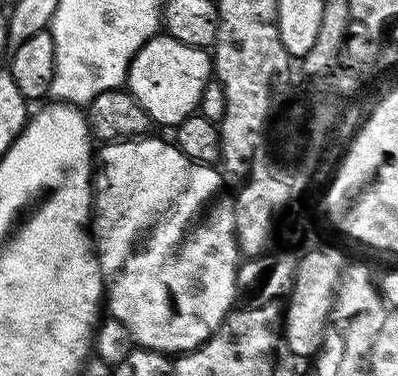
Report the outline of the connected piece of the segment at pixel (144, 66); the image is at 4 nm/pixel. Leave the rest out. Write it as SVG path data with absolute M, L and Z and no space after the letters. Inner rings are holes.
M157 34L131 60L125 87L155 125L176 126L199 111L206 85L212 80L212 56L205 48L185 45L167 34Z

